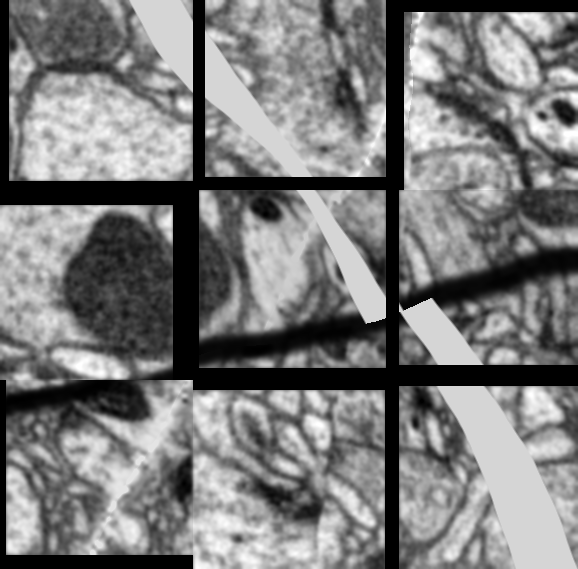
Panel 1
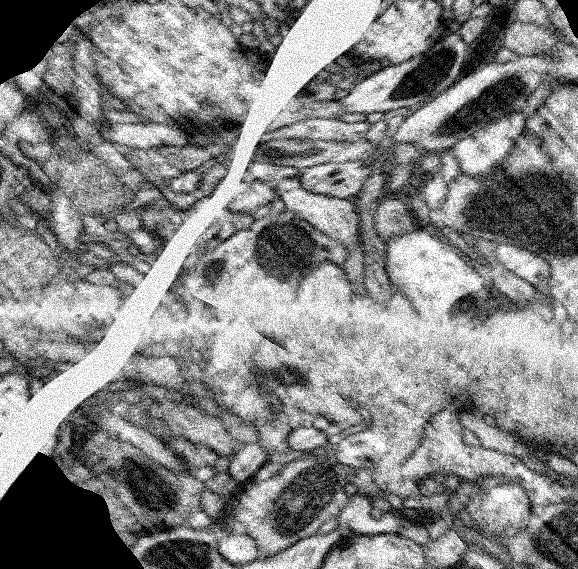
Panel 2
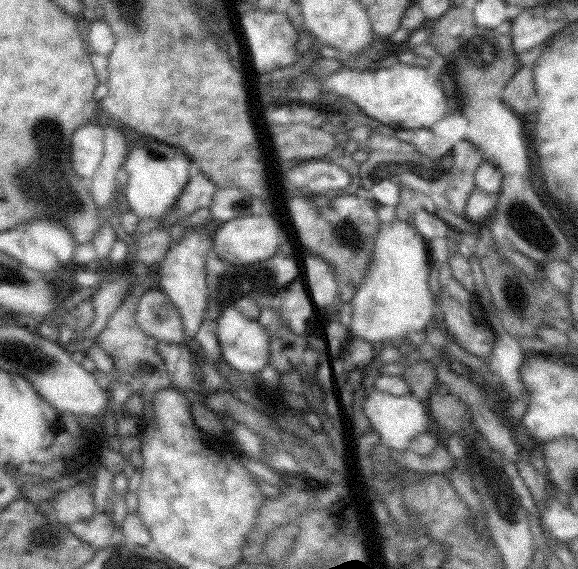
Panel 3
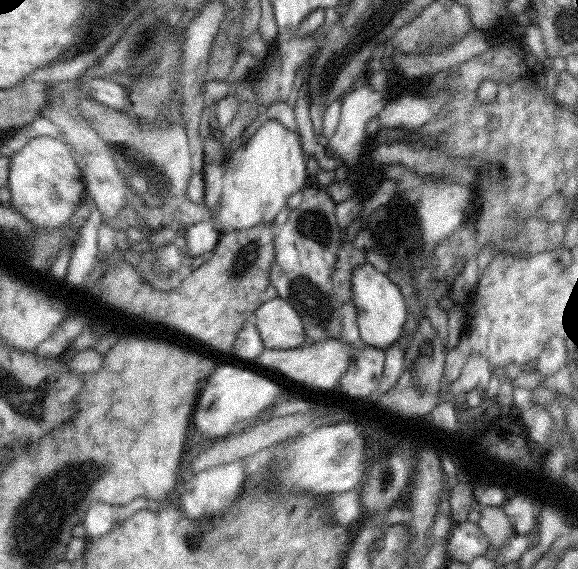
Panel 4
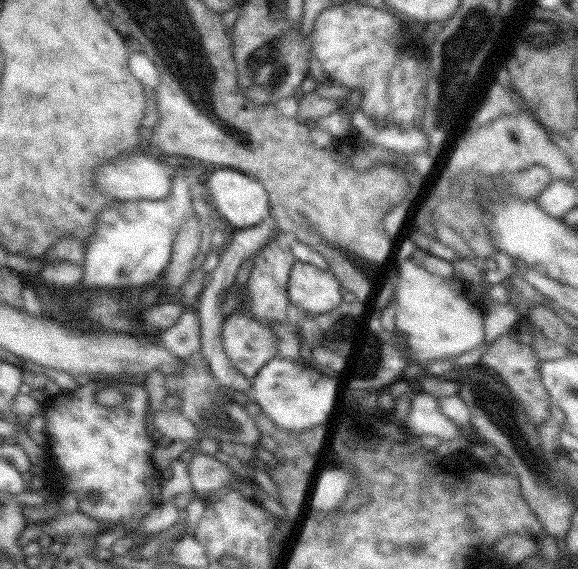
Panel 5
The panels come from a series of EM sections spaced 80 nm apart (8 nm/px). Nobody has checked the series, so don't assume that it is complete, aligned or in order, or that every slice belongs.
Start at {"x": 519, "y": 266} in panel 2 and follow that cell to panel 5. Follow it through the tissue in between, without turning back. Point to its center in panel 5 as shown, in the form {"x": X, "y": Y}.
{"x": 138, "y": 178}

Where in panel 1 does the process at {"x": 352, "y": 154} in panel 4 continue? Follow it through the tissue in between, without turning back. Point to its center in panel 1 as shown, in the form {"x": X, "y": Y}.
{"x": 539, "y": 408}

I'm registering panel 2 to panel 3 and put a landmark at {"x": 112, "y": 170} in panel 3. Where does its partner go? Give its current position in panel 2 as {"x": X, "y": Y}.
{"x": 491, "y": 263}

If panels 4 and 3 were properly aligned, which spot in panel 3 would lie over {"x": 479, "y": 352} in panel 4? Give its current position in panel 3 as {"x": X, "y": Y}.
{"x": 169, "y": 446}

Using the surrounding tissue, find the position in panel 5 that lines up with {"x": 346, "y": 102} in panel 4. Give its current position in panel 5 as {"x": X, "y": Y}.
{"x": 461, "y": 422}

